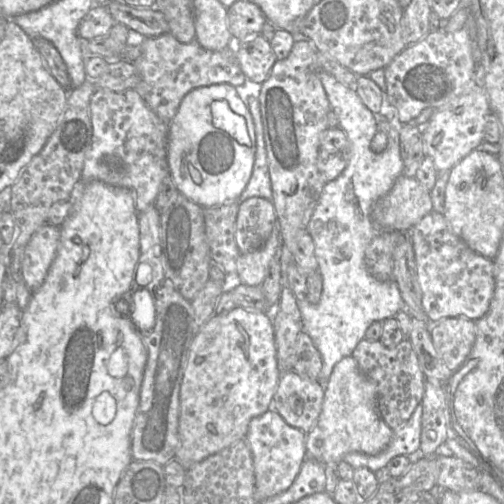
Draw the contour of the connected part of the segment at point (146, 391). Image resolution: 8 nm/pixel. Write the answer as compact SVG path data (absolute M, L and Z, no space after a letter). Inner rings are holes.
M155 205L138 214L140 231L139 264L149 264L152 281L148 286L155 305L155 325L143 336L147 362L140 389L140 402L132 428L133 460L154 461L164 466L175 458L179 446L180 387L188 362L191 343L196 335L196 323L191 301L185 299L166 276L162 264L160 216Z

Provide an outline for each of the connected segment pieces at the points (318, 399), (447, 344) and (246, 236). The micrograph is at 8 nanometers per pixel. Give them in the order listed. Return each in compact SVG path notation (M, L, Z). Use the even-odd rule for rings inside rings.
M288 371L280 374L272 409L277 411L287 424L307 434L318 420L323 399L324 387L318 381L304 379L296 372Z
M449 317L429 323L434 347L446 367L453 371L468 358L476 339L476 321Z
M250 197L240 203L236 218L235 240L240 253L259 250L277 224L272 200Z

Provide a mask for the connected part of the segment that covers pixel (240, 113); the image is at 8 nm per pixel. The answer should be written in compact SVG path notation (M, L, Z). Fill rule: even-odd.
M230 84L195 88L182 99L168 128L169 174L178 191L202 207L237 201L252 175L256 152L248 106Z

